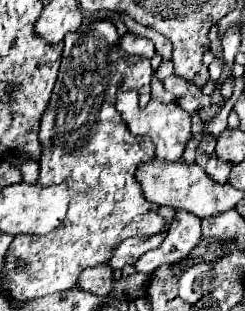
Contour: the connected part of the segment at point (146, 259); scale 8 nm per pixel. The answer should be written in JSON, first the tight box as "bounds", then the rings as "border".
{"bounds":[134,211,200,273],"border":[[[176,211],[164,243],[158,249],[142,255],[134,263],[134,267],[140,273],[152,273],[162,263],[178,263],[188,257],[188,253],[198,245],[198,241],[200,219],[188,211]]]}

